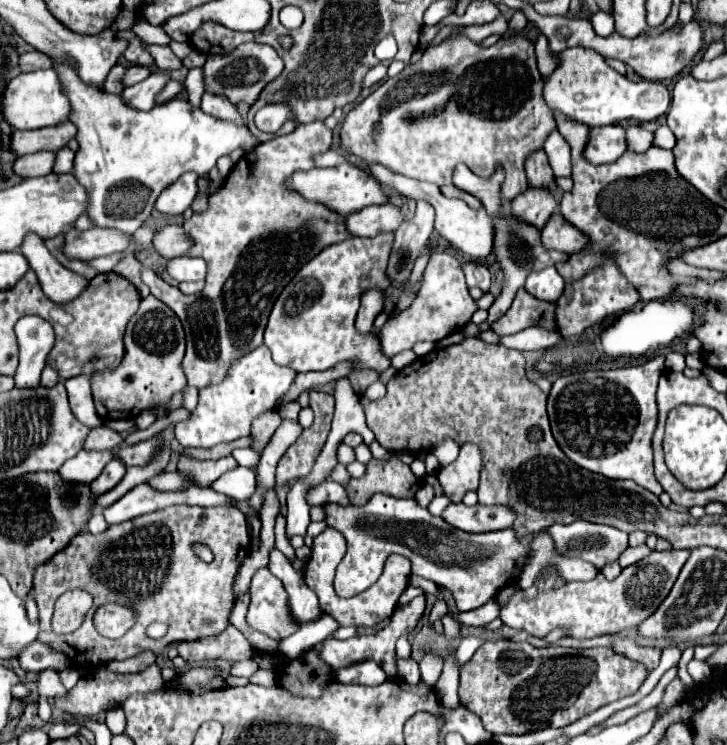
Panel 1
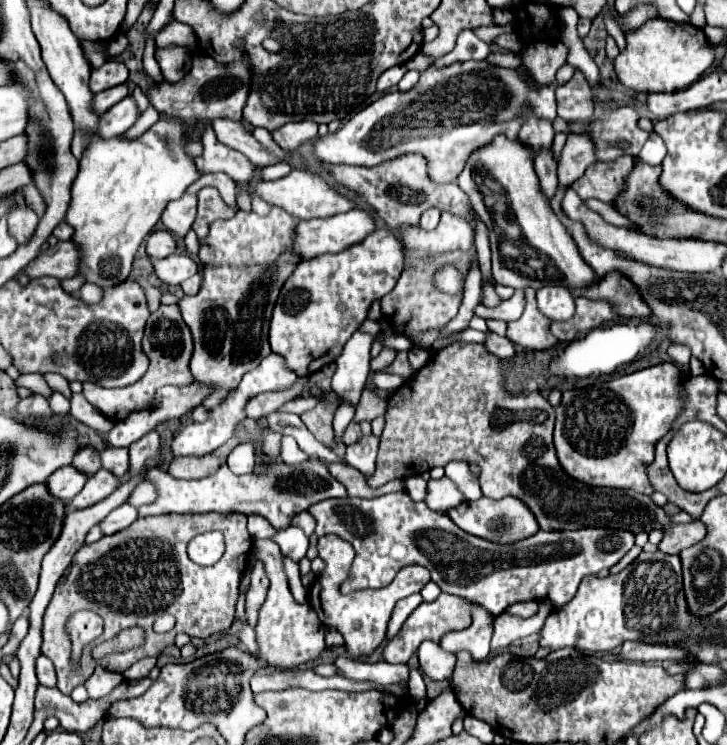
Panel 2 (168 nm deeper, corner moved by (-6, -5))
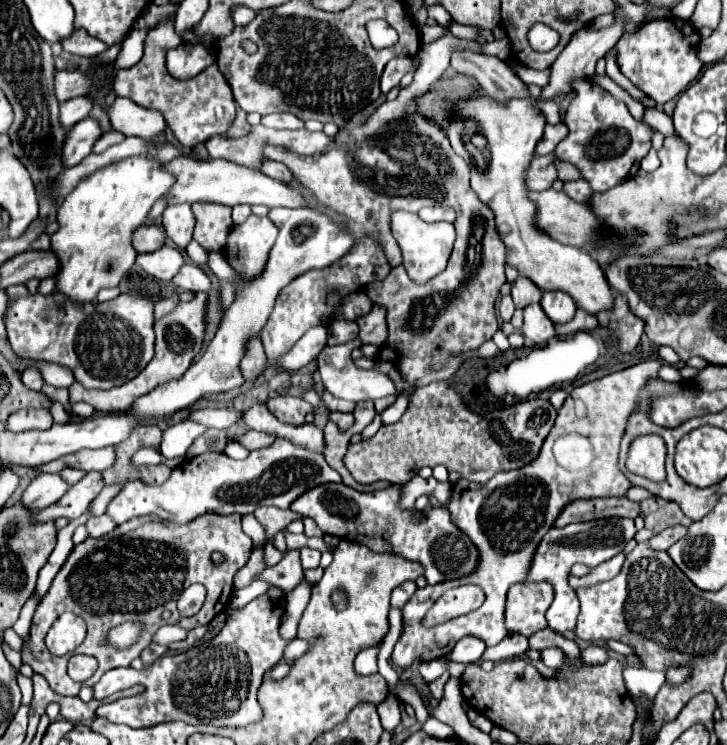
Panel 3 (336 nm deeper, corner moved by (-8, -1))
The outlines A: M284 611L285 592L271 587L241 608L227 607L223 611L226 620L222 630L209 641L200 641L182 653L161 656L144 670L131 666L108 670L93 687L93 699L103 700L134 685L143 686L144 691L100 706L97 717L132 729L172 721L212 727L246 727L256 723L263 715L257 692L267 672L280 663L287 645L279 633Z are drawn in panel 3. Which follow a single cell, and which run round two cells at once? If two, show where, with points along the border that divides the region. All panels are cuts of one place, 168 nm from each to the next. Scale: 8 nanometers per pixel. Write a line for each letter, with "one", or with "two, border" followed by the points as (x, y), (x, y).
A: one

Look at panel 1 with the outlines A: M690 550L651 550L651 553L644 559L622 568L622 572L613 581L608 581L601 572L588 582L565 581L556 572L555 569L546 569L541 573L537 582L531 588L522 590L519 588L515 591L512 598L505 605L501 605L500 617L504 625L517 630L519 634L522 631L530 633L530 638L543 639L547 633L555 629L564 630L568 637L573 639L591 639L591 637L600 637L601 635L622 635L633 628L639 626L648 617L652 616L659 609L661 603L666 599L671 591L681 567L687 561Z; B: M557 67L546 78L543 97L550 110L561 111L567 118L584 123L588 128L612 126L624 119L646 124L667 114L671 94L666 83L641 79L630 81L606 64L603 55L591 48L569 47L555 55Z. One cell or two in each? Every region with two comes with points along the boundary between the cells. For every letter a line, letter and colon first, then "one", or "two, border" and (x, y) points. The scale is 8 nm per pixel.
A: one
B: one

